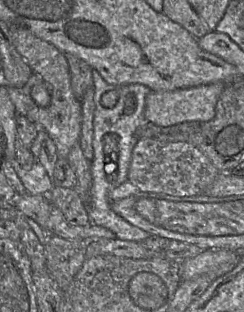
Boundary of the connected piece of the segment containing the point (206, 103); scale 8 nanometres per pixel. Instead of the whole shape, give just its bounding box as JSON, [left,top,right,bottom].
[145,82,225,126]

